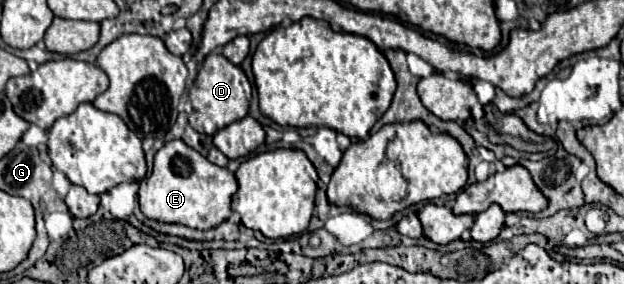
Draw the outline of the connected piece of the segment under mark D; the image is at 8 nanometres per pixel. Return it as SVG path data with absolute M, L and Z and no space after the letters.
M209 53L199 67L199 73L197 73L195 85L189 91L189 97L193 103L193 113L189 115L191 127L199 133L213 135L219 129L227 127L233 121L243 119L248 114L252 85L241 67L233 65L229 59L225 59L219 53Z

